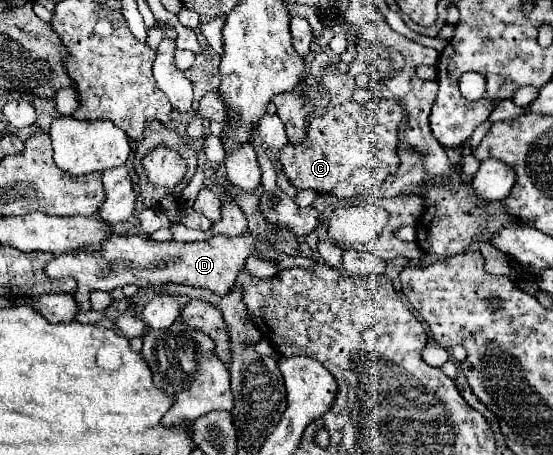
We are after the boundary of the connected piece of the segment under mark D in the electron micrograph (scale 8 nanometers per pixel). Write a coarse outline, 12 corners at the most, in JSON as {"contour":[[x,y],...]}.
{"contour":[[250,232],[210,242],[110,238],[68,252],[48,278],[92,290],[186,284],[224,296],[248,256],[280,258]]}

